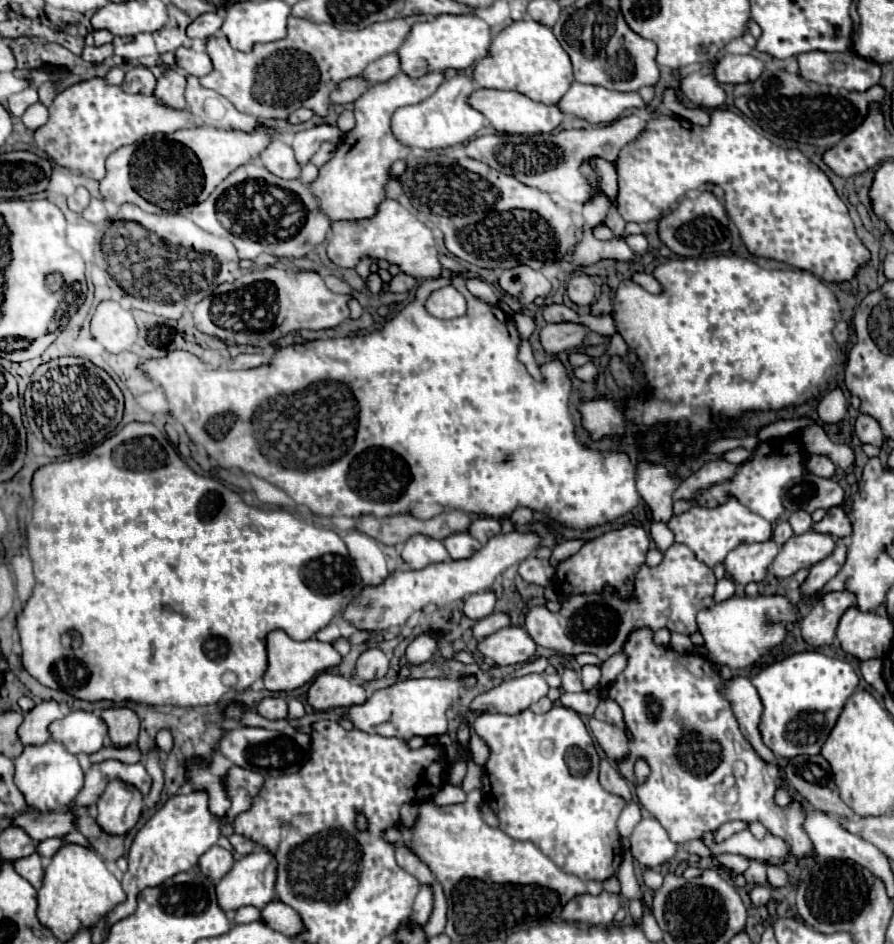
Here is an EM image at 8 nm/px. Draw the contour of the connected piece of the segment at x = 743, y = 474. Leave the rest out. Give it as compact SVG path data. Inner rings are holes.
M799 435L769 439L759 443L751 459L747 459L737 467L737 477L733 477L733 481L721 481L721 485L713 485L713 489L705 489L705 493L701 493L701 501L705 501L705 505L721 505L721 501L725 501L725 493L733 493L733 497L737 497L737 501L741 501L743 505L749 505L753 513L775 523L783 513L781 491L785 483L805 473L809 473L809 469L807 469L807 457Z

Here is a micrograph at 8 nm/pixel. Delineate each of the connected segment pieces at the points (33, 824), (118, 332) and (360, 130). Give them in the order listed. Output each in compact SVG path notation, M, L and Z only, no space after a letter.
M71 809L53 811L53 813L31 813L25 811L13 819L13 825L23 827L31 839L43 841L47 837L63 837L75 831L77 813Z
M103 301L97 305L91 319L91 335L109 353L123 353L135 343L137 325L131 311L123 309L115 301Z
M399 73L397 77L391 77L385 83L369 87L369 91L355 101L355 119L357 119L355 129L345 135L343 145L337 147L331 161L319 169L317 179L311 183L311 193L317 197L321 209L329 219L355 221L375 215L377 205L385 199L385 183L389 179L387 175L389 167L397 159L407 159L411 155L411 149L401 141L397 141L397 137L393 135L391 115L399 107L421 103L423 99L433 95L441 83L443 83L441 73L429 73L425 77L415 79L405 77L405 73Z

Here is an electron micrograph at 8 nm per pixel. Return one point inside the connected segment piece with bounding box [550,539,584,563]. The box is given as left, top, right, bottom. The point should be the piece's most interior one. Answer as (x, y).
(561, 552)

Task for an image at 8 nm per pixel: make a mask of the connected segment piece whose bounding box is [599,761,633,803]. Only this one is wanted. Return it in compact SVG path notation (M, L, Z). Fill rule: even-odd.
M601 761L601 775L599 781L603 785L605 791L621 797L625 803L633 801L633 791L627 783L627 779L615 769L615 765L611 765L611 761Z

